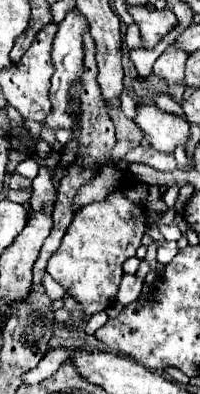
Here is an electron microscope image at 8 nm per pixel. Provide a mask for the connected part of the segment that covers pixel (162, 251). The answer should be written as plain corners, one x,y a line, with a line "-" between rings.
167,241
157,251
157,261
167,265
178,253
179,248
177,242

